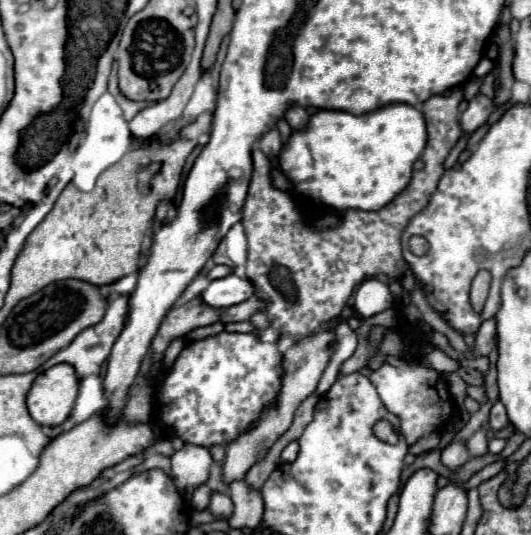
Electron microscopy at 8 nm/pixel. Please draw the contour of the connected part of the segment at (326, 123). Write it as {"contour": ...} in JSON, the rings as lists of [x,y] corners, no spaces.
{"contour":[[[386,104],[360,116],[338,110],[320,110],[310,118],[304,130],[292,132],[280,152],[280,166],[294,182],[296,192],[310,196],[336,212],[348,208],[378,210],[406,188],[412,166],[424,146],[424,116],[410,104]]]}

